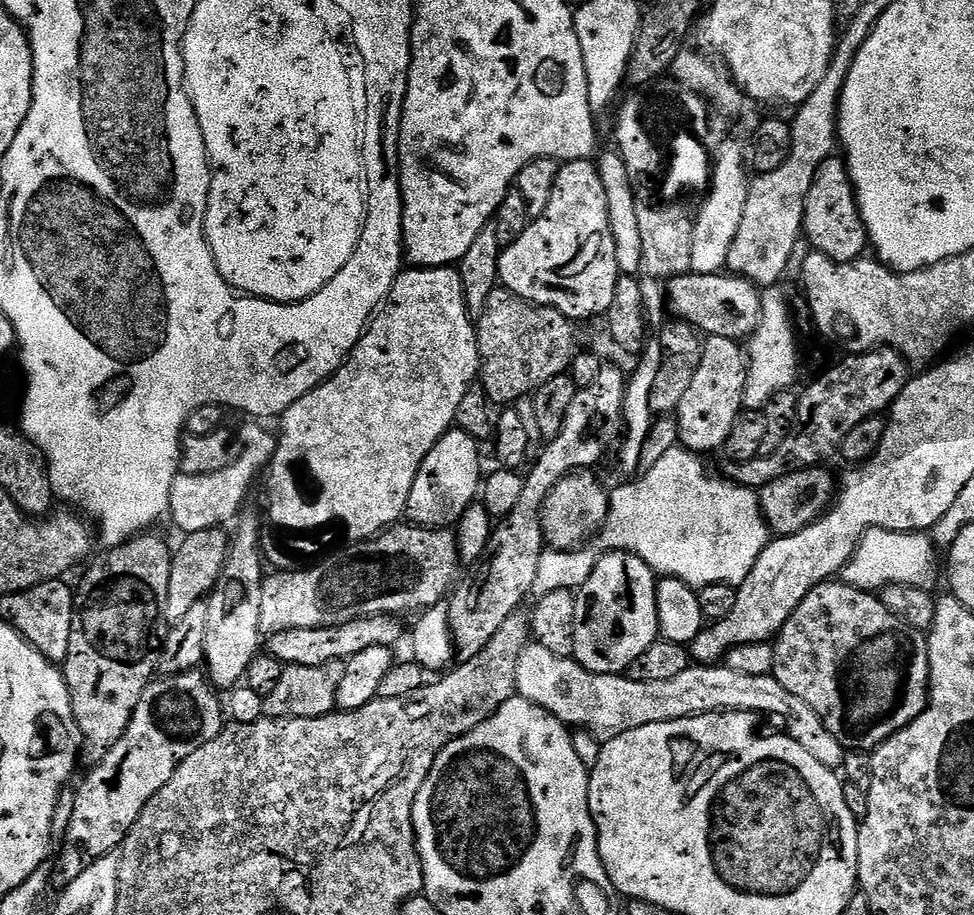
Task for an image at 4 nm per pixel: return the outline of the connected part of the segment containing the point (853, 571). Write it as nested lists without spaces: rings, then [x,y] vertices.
[[[872,528],[860,540],[856,553],[848,559],[842,573],[843,583],[865,590],[882,590],[888,584],[905,584],[929,590],[936,584],[937,545],[922,532],[891,532]]]

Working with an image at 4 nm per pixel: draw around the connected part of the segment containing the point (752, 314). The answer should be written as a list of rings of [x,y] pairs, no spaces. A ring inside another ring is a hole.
[[[688,271],[667,281],[666,289],[671,315],[692,324],[705,337],[717,336],[744,342],[759,325],[761,289],[740,276]]]

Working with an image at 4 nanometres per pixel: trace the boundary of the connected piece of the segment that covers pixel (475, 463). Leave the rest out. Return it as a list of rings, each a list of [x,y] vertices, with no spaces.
[[[451,428],[439,439],[419,467],[410,498],[407,499],[407,519],[422,528],[456,526],[468,507],[475,503],[482,488],[484,469],[480,464],[480,444],[465,431]]]

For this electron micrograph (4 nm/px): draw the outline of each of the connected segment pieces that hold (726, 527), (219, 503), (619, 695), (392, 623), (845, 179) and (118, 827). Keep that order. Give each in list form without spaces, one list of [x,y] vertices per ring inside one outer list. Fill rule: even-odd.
[[[677,446],[667,450],[654,468],[649,472],[643,473],[639,478],[633,479],[633,484],[624,484],[621,488],[612,488],[609,495],[608,517],[606,522],[600,527],[599,532],[594,537],[594,545],[596,544],[597,552],[592,549],[592,546],[581,546],[573,548],[571,552],[563,552],[557,548],[545,547],[544,552],[538,558],[538,570],[534,577],[534,586],[532,587],[531,595],[539,598],[546,594],[554,594],[554,590],[566,590],[567,592],[578,590],[586,582],[586,578],[590,578],[590,574],[594,570],[598,559],[598,553],[605,552],[633,552],[638,558],[642,558],[642,562],[646,562],[652,567],[653,572],[664,578],[681,580],[684,584],[697,590],[710,587],[711,584],[730,584],[739,586],[746,578],[746,574],[750,574],[750,570],[754,566],[754,562],[762,554],[762,550],[770,543],[770,529],[764,520],[764,513],[760,510],[760,497],[753,489],[744,488],[740,484],[733,484],[727,478],[721,478],[719,475],[708,476],[708,472],[704,469],[704,464],[699,455],[690,451],[689,448]]]
[[[256,420],[253,421],[254,422],[246,423],[241,428],[240,430],[241,437],[239,436],[239,439],[242,441],[242,451],[239,453],[239,456],[235,460],[233,460],[230,466],[226,466],[226,470],[218,470],[214,474],[202,474],[201,476],[185,476],[183,474],[177,475],[176,481],[174,482],[174,486],[170,486],[170,506],[168,507],[168,510],[170,513],[170,520],[173,520],[173,522],[176,523],[177,526],[181,528],[182,530],[181,533],[187,534],[189,532],[201,532],[202,530],[210,530],[211,528],[220,528],[221,526],[224,526],[224,523],[226,523],[227,520],[230,520],[230,522],[235,521],[237,517],[241,515],[242,509],[245,505],[245,501],[249,497],[251,488],[253,487],[255,480],[259,477],[259,474],[260,472],[262,472],[264,467],[266,467],[270,463],[270,461],[272,461],[272,458],[279,444],[279,439],[277,438],[277,435],[273,433],[273,431],[271,434],[271,432],[268,429],[258,424],[260,423],[259,421]]]
[[[535,642],[529,643],[528,647],[523,648],[518,658],[518,674],[516,675],[516,690],[525,700],[534,702],[538,706],[542,706],[542,710],[546,710],[550,714],[554,714],[554,718],[558,718],[562,723],[568,725],[569,729],[584,729],[592,733],[601,741],[612,740],[618,734],[622,734],[626,730],[634,730],[638,726],[650,726],[654,722],[670,722],[678,718],[686,718],[687,716],[701,716],[704,712],[751,712],[759,714],[765,712],[768,716],[781,716],[788,723],[786,728],[787,735],[793,736],[795,740],[802,746],[802,750],[810,750],[810,754],[814,754],[814,758],[818,758],[818,762],[822,766],[833,770],[839,769],[844,763],[846,749],[843,744],[838,742],[838,738],[834,738],[834,734],[830,734],[830,730],[826,730],[826,726],[822,722],[822,718],[818,718],[818,714],[814,714],[814,710],[810,710],[810,706],[806,706],[806,702],[802,702],[802,698],[794,698],[794,694],[790,694],[790,690],[786,690],[786,686],[782,686],[782,682],[778,682],[775,676],[755,676],[754,674],[738,674],[738,670],[730,670],[726,666],[690,666],[686,670],[682,670],[682,674],[678,674],[678,678],[670,678],[666,682],[634,682],[627,674],[598,674],[586,670],[575,658],[567,656],[559,656],[558,654],[550,654],[550,650],[546,650],[546,646]]]
[[[366,616],[359,620],[351,620],[345,624],[331,624],[325,628],[299,628],[298,630],[282,630],[278,634],[267,637],[267,655],[278,658],[280,663],[287,666],[322,666],[322,662],[343,660],[347,662],[351,656],[362,650],[370,650],[370,646],[386,646],[392,648],[400,640],[400,635],[405,635],[406,628],[399,624],[396,616]]]
[[[839,155],[827,156],[818,166],[818,174],[814,174],[814,182],[806,194],[802,232],[815,251],[839,264],[861,259],[865,255],[864,247],[869,247],[868,228],[860,216],[848,166]]]
[[[193,670],[177,676],[153,679],[142,694],[130,726],[99,764],[76,788],[68,825],[64,828],[64,849],[60,852],[61,881],[78,878],[84,868],[98,858],[113,855],[124,843],[142,810],[170,782],[178,766],[198,746],[206,746],[226,726],[226,712],[217,689],[203,671]]]

